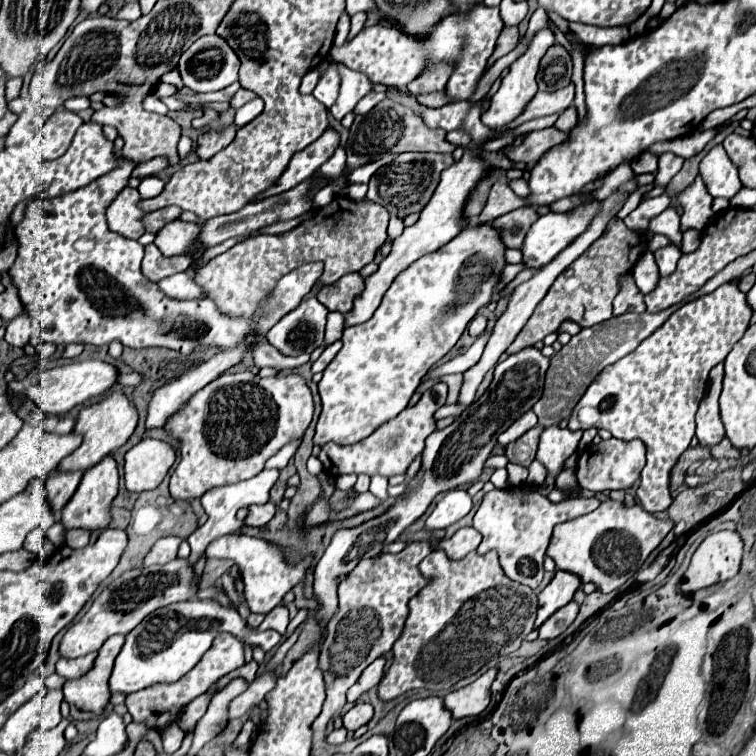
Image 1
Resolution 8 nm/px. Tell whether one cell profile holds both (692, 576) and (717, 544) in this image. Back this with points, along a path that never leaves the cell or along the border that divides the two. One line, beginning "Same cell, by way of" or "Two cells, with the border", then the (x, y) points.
Same cell, by way of (705, 558)

